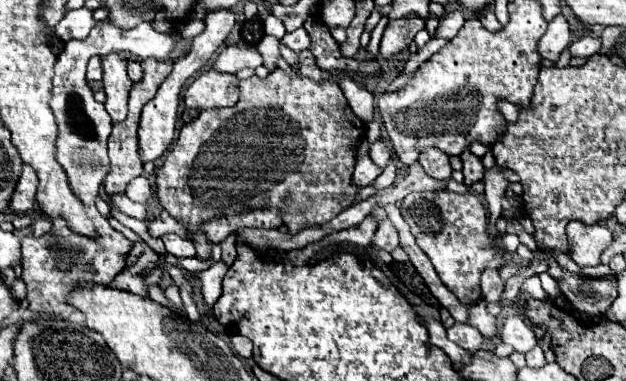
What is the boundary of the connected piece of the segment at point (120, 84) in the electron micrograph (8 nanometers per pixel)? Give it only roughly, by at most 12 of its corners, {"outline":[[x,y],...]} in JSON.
{"outline":[[121,53],[101,57],[105,109],[113,121],[127,115],[133,81]]}

